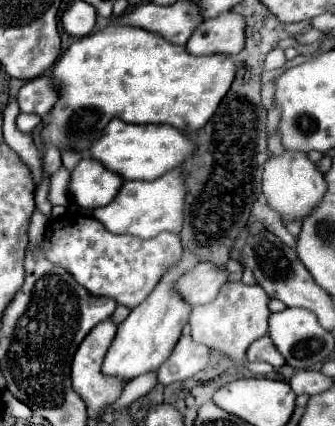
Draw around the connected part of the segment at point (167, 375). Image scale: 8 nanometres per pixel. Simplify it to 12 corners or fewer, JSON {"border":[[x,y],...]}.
{"border":[[181,335],[157,371],[159,383],[193,377],[207,367],[209,347]]}

